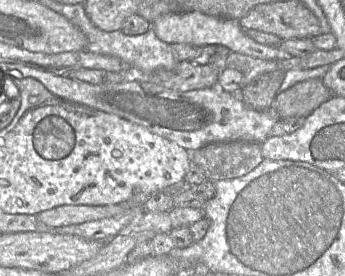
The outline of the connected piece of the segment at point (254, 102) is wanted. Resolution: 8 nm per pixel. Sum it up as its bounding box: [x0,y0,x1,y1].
[239,70,285,111]

